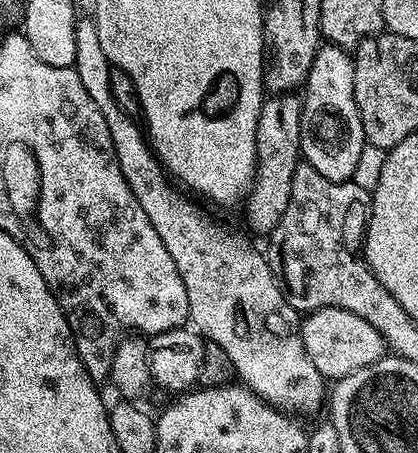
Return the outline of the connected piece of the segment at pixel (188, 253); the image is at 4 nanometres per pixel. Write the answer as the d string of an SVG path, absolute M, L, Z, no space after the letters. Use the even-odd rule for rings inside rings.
M77 18L76 44L78 53L74 66L78 73L78 81L82 81L82 89L90 93L90 101L94 101L102 117L106 117L106 129L110 129L110 141L114 145L114 153L118 157L122 177L126 177L134 197L138 197L146 217L150 217L150 225L154 225L158 237L162 237L162 245L166 245L170 257L174 257L174 265L178 265L182 285L186 285L186 301L191 326L209 344L217 343L220 346L221 353L232 362L232 367L236 370L235 378L243 386L251 389L258 398L265 399L271 407L276 407L279 411L295 413L297 416L314 414L323 403L325 406L326 380L318 373L318 369L314 369L314 361L310 361L306 353L306 345L302 345L301 312L295 311L288 304L288 296L278 282L273 264L271 267L264 260L263 253L258 248L251 247L242 236L235 235L232 231L223 231L206 212L199 211L190 200L175 195L168 188L169 176L156 158L156 152L152 150L145 128L133 116L125 113L110 89L110 73L113 66L102 49L96 32L95 18Z

